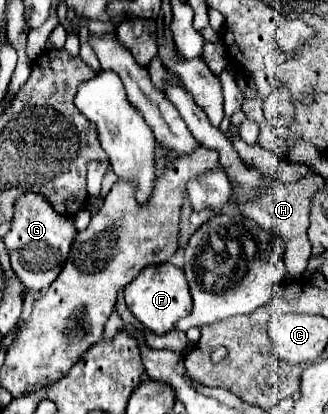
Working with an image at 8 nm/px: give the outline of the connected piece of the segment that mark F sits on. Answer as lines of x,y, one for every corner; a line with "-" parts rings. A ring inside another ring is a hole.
158,264
144,268
124,290
124,300
128,310
154,334
166,334
174,328
174,322
192,312
192,298
188,290
188,280
180,268
174,264

